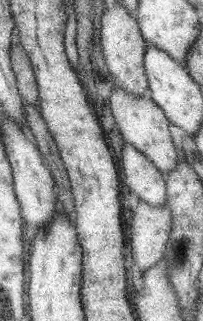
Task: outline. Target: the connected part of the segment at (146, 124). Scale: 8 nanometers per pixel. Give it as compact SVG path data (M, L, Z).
M115 85L110 93L110 107L115 117L115 122L119 128L119 132L125 142L133 145L137 151L145 153L145 157L149 157L149 161L153 161L153 165L166 177L169 171L173 171L177 167L177 149L173 144L173 139L169 133L169 125L163 109L159 107L149 97L135 97L120 89L119 85Z

